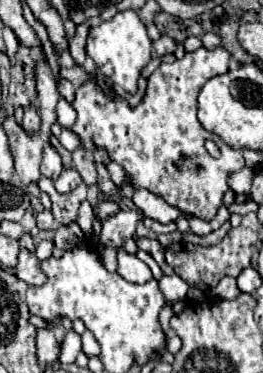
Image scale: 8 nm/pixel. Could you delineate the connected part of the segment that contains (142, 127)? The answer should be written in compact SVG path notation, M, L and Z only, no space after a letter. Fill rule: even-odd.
M200 47L174 63L160 63L160 67L148 79L144 101L136 109L130 109L124 99L106 95L94 81L88 81L76 89L76 99L72 105L78 119L72 131L78 133L86 151L92 151L94 147L106 149L110 159L124 167L134 189L144 187L184 215L190 213L210 221L222 205L224 193L230 189L228 177L234 171L240 171L244 161L240 149L228 147L218 135L200 125L196 117L196 97L210 77L228 71L228 61L230 53L226 49L216 47L214 51L208 51ZM206 139L214 139L220 147L218 159L208 155L204 147ZM182 157L182 165L176 165Z

